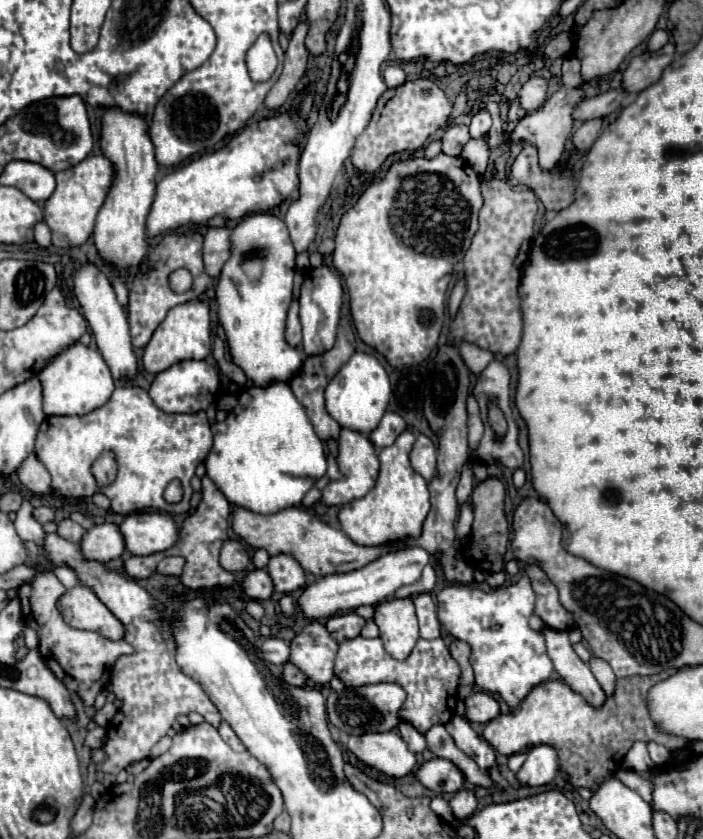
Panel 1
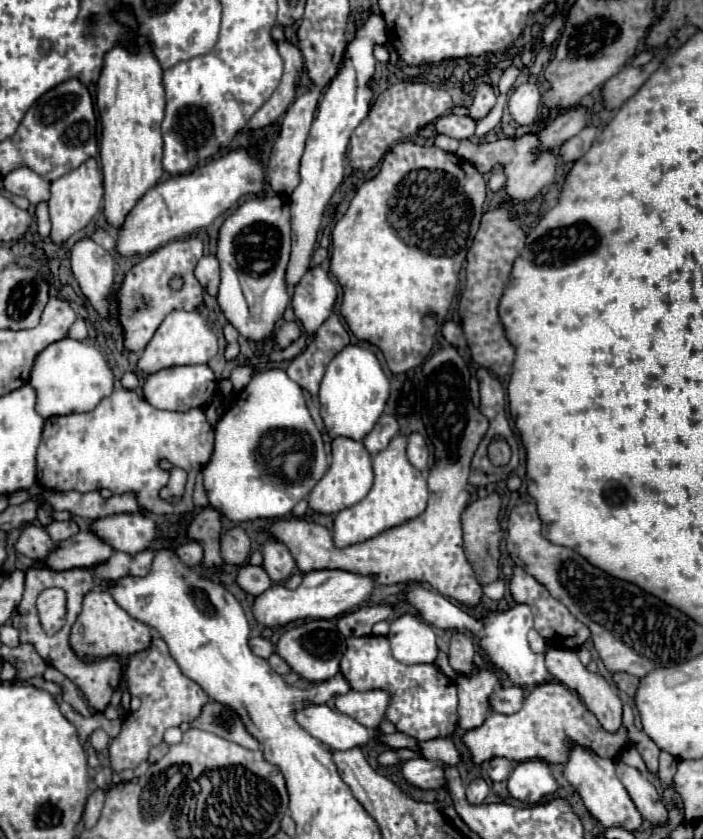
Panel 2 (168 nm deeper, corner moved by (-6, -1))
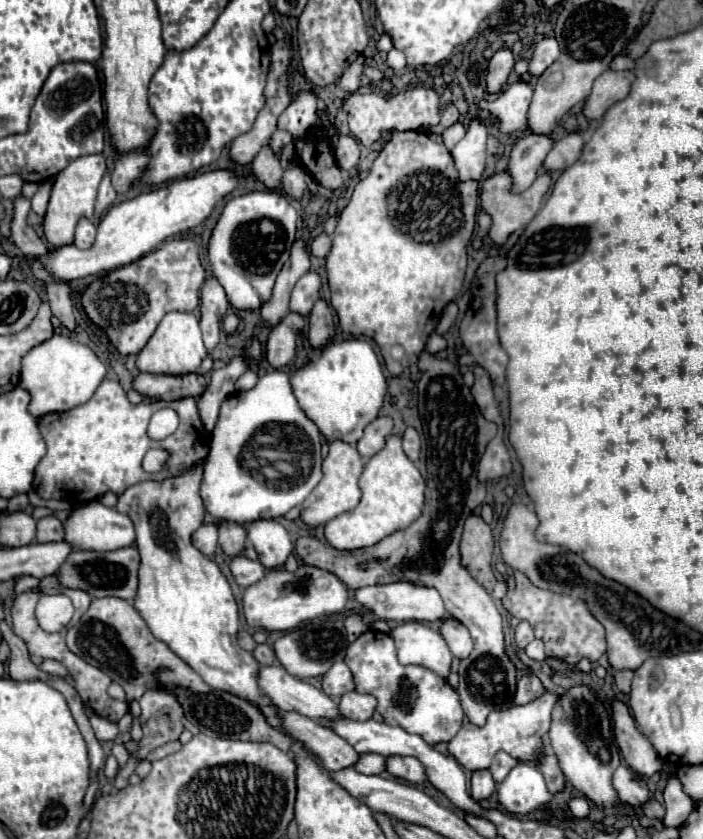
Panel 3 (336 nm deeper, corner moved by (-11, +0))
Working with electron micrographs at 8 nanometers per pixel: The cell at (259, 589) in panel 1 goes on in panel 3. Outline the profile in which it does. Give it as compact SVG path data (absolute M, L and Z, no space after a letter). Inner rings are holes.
M235 556L231 560L229 568L231 568L231 574L233 574L235 582L239 586L243 586L243 588L259 582L265 576L265 568L259 562L253 562L253 560L245 558L245 556Z

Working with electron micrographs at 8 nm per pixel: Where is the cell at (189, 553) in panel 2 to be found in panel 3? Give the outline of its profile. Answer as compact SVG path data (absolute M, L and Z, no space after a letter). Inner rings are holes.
M201 524L201 528L193 534L193 544L205 556L211 556L217 548L217 526L215 524Z

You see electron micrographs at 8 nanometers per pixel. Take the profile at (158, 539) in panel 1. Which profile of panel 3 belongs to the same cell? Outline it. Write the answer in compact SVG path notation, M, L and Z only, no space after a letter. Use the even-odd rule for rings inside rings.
M89 502L83 506L75 506L67 520L63 522L65 528L65 542L69 542L75 548L87 548L97 552L109 552L119 550L125 546L131 546L135 542L135 528L129 516L123 516L121 512L103 506L101 502Z

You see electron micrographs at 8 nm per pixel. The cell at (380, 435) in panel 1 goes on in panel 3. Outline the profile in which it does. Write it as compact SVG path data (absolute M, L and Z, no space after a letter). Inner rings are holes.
M379 416L371 424L367 424L361 440L357 442L357 452L361 454L363 460L375 456L383 448L385 438L391 434L391 428L393 428L393 420L387 416Z

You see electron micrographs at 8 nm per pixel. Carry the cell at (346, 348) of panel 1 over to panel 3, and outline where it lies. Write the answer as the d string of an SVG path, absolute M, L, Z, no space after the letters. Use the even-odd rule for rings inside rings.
M319 298L309 314L309 342L313 348L323 348L327 342L331 342L333 334L335 324L331 308L323 298Z

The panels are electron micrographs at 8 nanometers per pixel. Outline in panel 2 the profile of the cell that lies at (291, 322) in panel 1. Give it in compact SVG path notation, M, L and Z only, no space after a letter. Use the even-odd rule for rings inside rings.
M292 321L292 323L282 323L278 329L276 329L276 341L280 347L288 347L290 343L294 343L298 337L300 337L300 327Z

